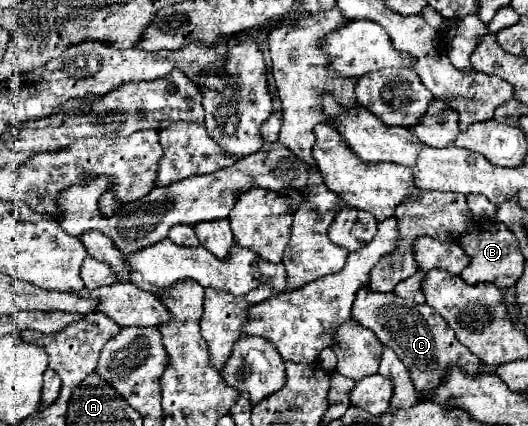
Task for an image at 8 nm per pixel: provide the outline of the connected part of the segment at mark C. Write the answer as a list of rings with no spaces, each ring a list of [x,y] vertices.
[[[364,285],[356,293],[352,319],[362,327],[372,329],[380,343],[390,347],[398,355],[398,359],[408,367],[418,393],[436,389],[448,365],[458,365],[468,373],[478,373],[480,369],[480,359],[476,359],[476,355],[472,357],[468,347],[458,343],[448,323],[426,303],[418,305],[412,303],[412,299],[400,299],[394,293],[374,293],[368,285]]]

